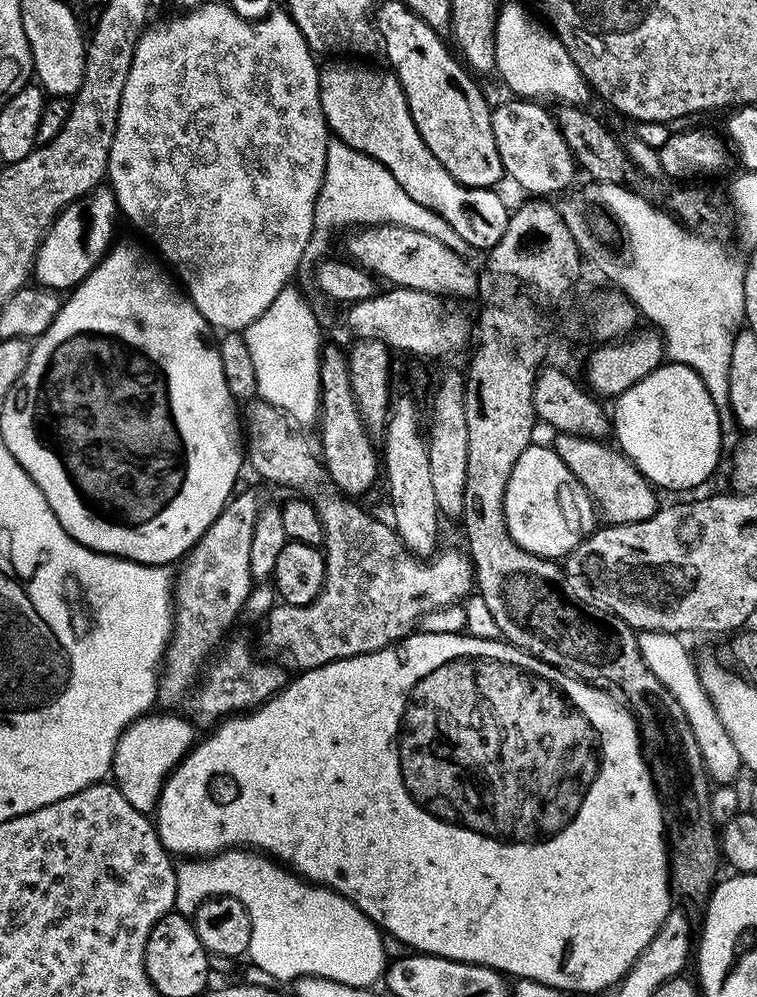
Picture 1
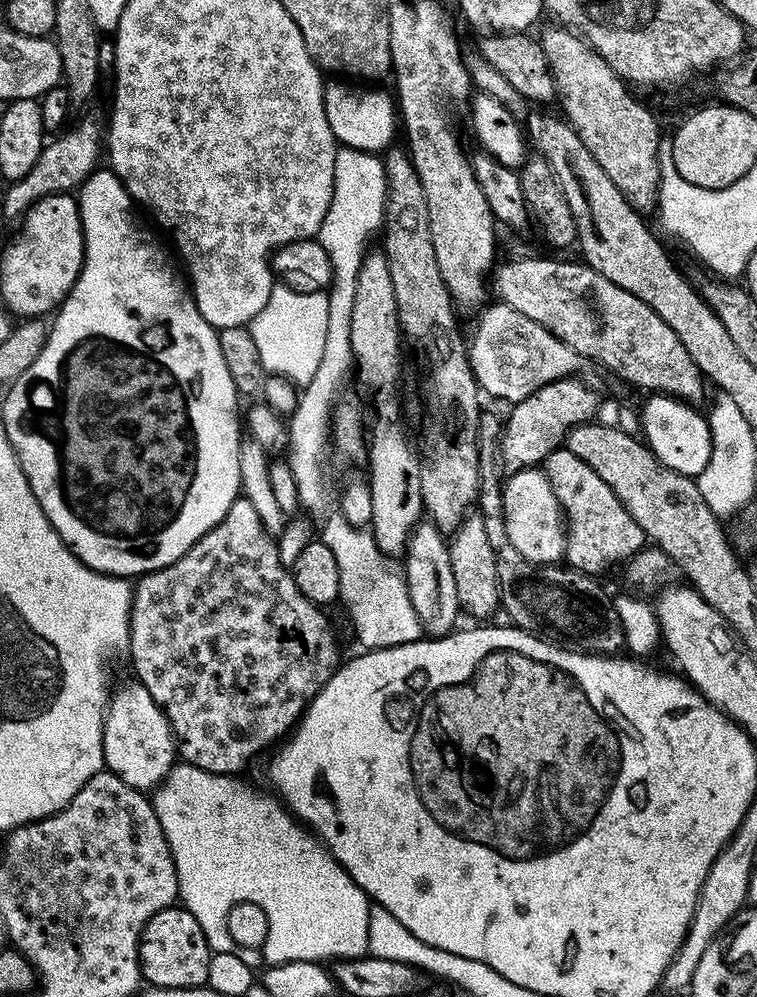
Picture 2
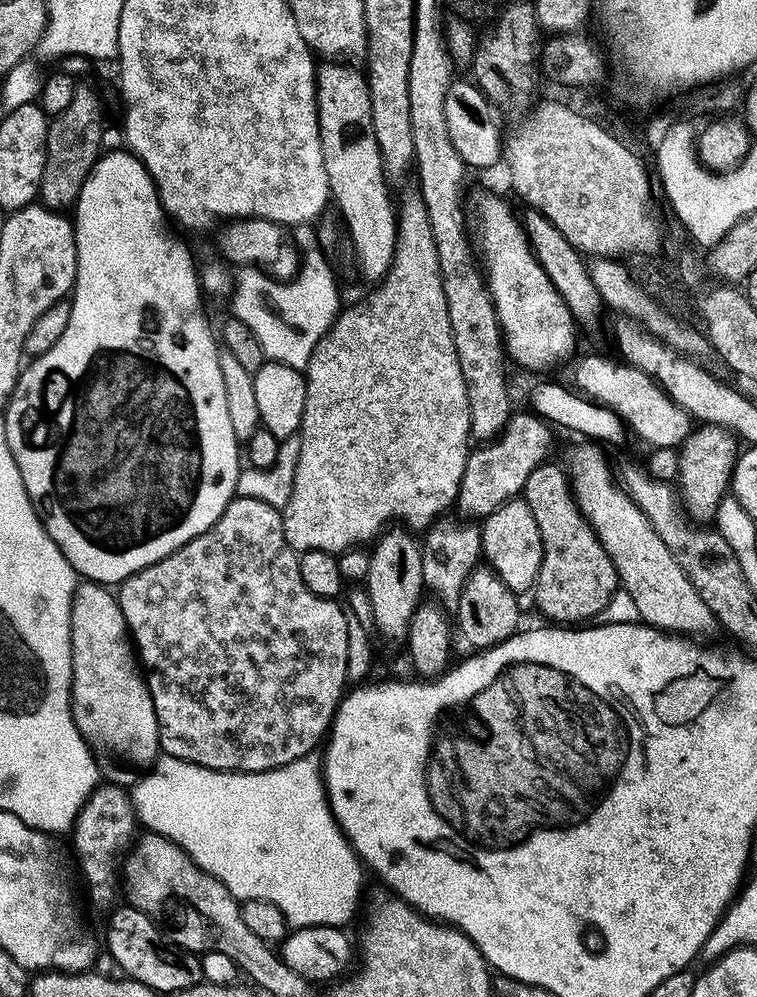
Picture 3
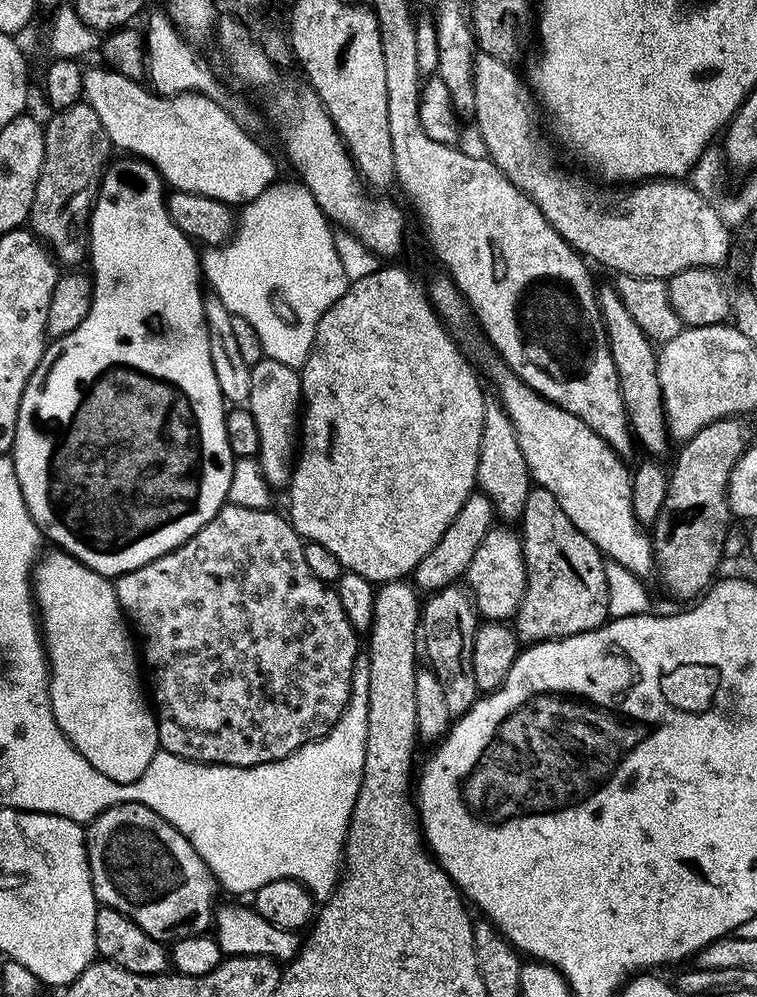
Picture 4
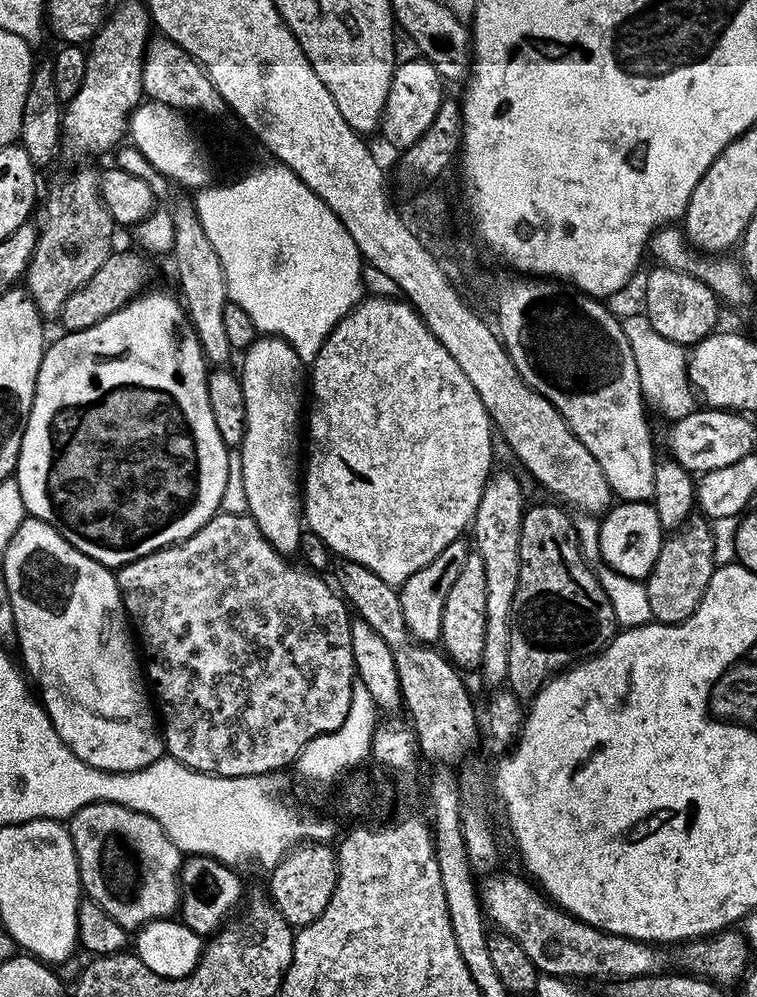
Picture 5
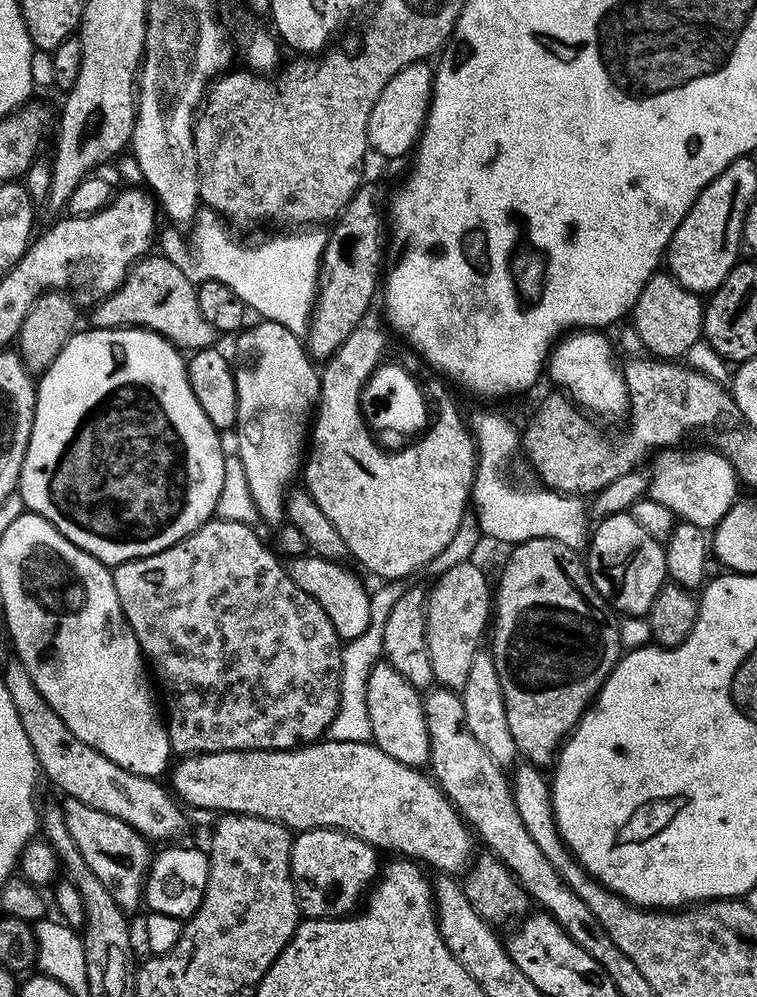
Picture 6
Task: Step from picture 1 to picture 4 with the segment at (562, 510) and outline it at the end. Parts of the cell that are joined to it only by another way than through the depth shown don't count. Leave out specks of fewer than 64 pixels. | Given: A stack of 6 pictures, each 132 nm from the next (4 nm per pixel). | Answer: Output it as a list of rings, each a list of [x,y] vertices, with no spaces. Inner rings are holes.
[[[493,526],[489,530],[486,538],[482,538],[478,550],[474,550],[474,558],[466,573],[466,588],[474,601],[475,610],[488,622],[511,621],[526,594],[524,541],[508,528],[511,527]]]

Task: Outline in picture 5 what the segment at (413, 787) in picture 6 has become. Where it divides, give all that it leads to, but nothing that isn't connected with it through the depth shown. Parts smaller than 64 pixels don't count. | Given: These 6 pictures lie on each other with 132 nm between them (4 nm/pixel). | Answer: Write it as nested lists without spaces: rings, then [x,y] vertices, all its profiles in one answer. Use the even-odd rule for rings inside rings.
[[[497,870],[491,875],[485,875],[479,881],[478,891],[487,919],[491,923],[493,920],[500,927],[497,929],[503,935],[514,938],[514,942],[518,942],[518,946],[522,946],[526,958],[530,958],[530,962],[534,962],[537,972],[546,976],[559,976],[561,978],[582,976],[594,980],[605,979],[604,981],[607,981],[611,978],[613,981],[618,981],[629,980],[635,976],[661,976],[663,972],[669,971],[668,956],[664,953],[667,951],[664,951],[661,947],[651,942],[636,940],[632,936],[604,932],[600,928],[583,924],[581,920],[569,915],[563,908],[545,899],[523,875],[520,876],[515,876],[512,872]]]

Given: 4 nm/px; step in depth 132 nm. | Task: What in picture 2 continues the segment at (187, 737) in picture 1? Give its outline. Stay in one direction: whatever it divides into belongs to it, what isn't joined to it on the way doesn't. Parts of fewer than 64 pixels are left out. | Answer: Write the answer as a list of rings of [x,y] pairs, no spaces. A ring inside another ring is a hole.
[[[131,682],[132,684],[124,684],[120,689],[113,691],[110,696],[110,707],[107,709],[105,718],[104,718],[104,762],[107,768],[107,771],[113,772],[118,778],[122,778],[122,782],[126,782],[130,786],[141,790],[149,790],[155,784],[160,784],[164,780],[164,775],[172,768],[172,763],[177,763],[178,753],[176,751],[176,740],[172,736],[172,728],[168,724],[168,720],[164,716],[164,711],[159,708],[158,705],[154,702],[154,698],[150,698],[150,690],[146,690],[139,684],[139,682]]]

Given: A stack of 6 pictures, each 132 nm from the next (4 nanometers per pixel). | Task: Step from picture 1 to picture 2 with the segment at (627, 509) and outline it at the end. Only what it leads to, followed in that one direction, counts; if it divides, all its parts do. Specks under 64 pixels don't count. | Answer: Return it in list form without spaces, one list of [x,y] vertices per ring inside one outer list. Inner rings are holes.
[[[567,446],[555,448],[544,459],[542,470],[554,490],[566,517],[566,535],[564,538],[564,560],[567,567],[585,572],[588,576],[599,577],[611,564],[623,565],[645,547],[646,537],[642,526],[630,518],[630,510],[622,506],[618,494],[582,462],[570,454]]]

